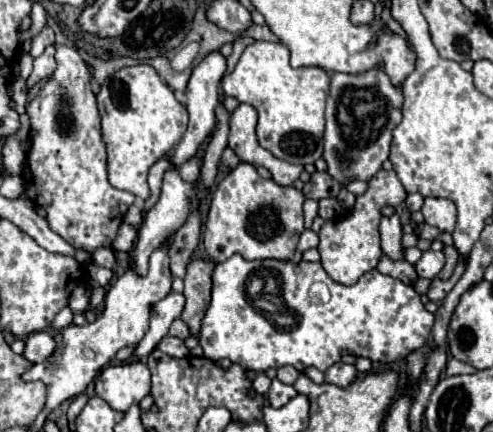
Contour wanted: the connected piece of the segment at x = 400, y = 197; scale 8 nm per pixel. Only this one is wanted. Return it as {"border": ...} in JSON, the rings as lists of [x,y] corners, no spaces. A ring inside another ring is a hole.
{"border":[[[381,169],[375,177],[369,179],[369,189],[357,197],[355,207],[349,215],[337,217],[327,221],[319,231],[319,253],[321,253],[321,265],[327,271],[327,275],[341,283],[341,285],[353,285],[363,273],[377,267],[383,251],[379,243],[379,221],[381,221],[381,207],[393,205],[397,207],[401,201],[405,201],[407,193],[401,187],[401,181],[397,179],[395,171]]]}

